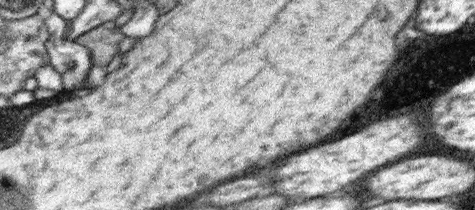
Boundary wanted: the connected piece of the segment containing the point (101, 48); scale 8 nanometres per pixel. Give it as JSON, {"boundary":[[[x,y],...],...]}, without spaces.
{"boundary":[[[111,20],[95,28],[92,32],[89,31],[86,33],[91,34],[91,38],[95,42],[93,44],[95,48],[91,48],[93,67],[107,66],[113,60],[113,56],[119,52],[119,44],[125,38],[125,34],[121,32],[119,27],[117,28],[115,20]]]}

